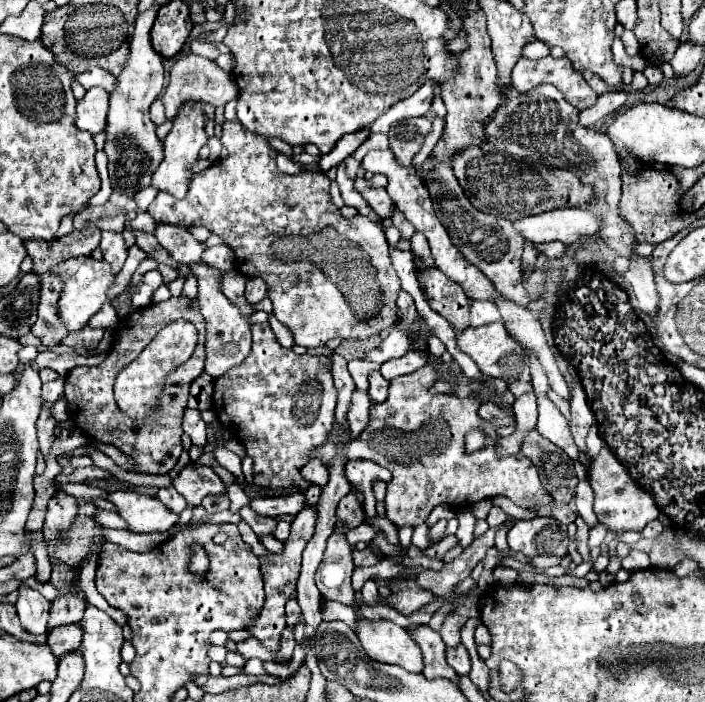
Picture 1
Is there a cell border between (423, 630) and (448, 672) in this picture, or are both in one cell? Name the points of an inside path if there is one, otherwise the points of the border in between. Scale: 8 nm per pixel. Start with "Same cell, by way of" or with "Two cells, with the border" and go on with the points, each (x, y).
Same cell, by way of (438, 647), (445, 670)

